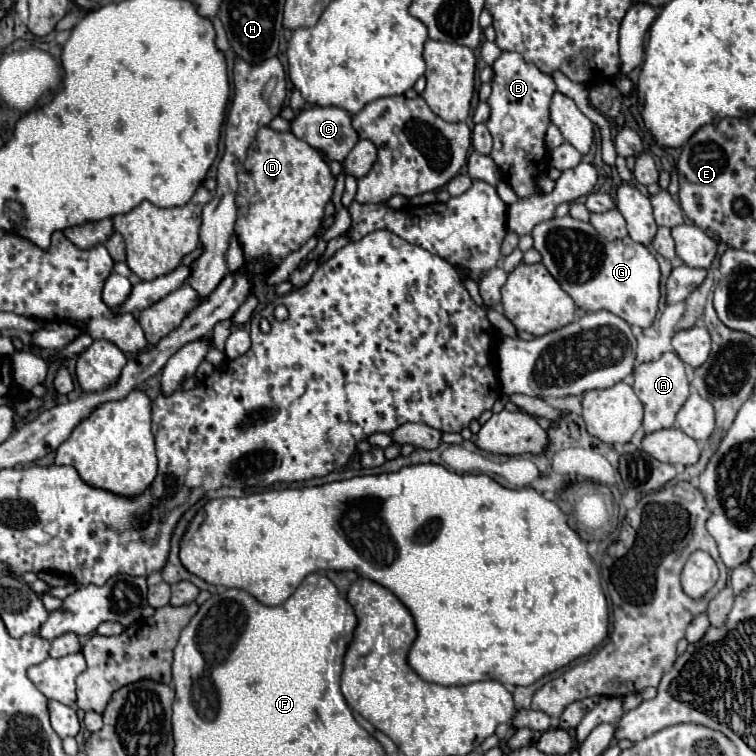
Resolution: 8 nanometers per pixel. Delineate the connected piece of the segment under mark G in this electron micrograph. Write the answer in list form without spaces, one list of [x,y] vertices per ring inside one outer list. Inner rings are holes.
[[[572,216],[552,218],[542,224],[536,224],[536,228],[532,230],[532,238],[534,238],[534,248],[542,254],[542,264],[562,286],[562,290],[572,296],[578,308],[586,312],[608,310],[624,318],[630,326],[640,326],[640,328],[648,328],[654,322],[654,316],[658,312],[658,300],[660,300],[660,268],[656,258],[650,254],[646,246],[632,242],[630,236],[610,242],[602,238],[592,228],[592,224],[574,220]]]

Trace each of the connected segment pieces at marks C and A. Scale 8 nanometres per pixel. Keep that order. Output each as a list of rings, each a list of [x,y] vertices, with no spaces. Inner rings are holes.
[[[336,106],[300,110],[290,122],[290,132],[320,150],[326,162],[344,162],[358,142],[358,134],[350,124],[350,114]]]
[[[664,352],[658,360],[654,362],[644,362],[634,368],[634,392],[644,404],[644,432],[650,434],[654,430],[670,428],[674,426],[676,412],[684,406],[684,400],[688,400],[690,394],[690,384],[686,378],[684,362],[676,352]]]

